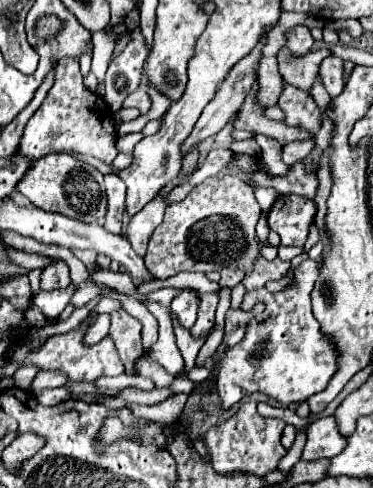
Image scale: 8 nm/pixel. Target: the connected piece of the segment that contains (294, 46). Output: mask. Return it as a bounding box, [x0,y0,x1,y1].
[287,26,313,56]

